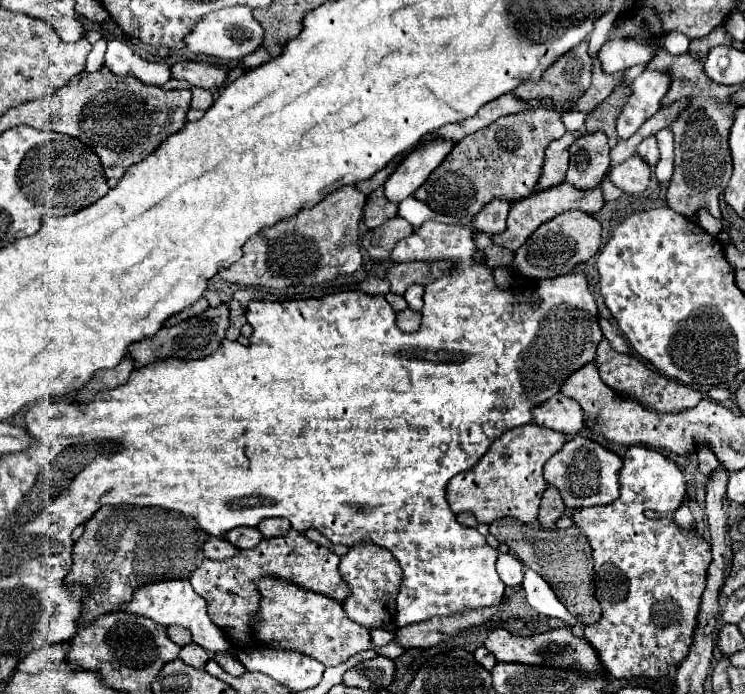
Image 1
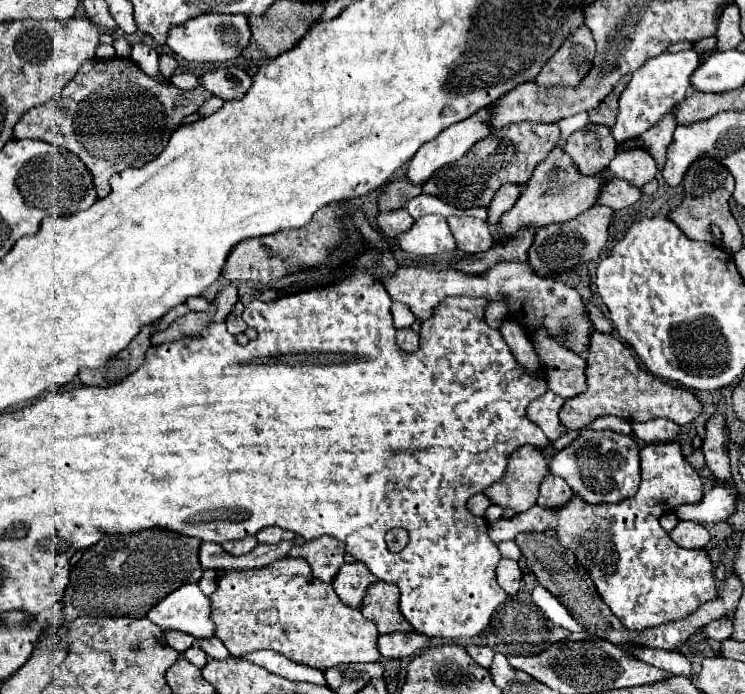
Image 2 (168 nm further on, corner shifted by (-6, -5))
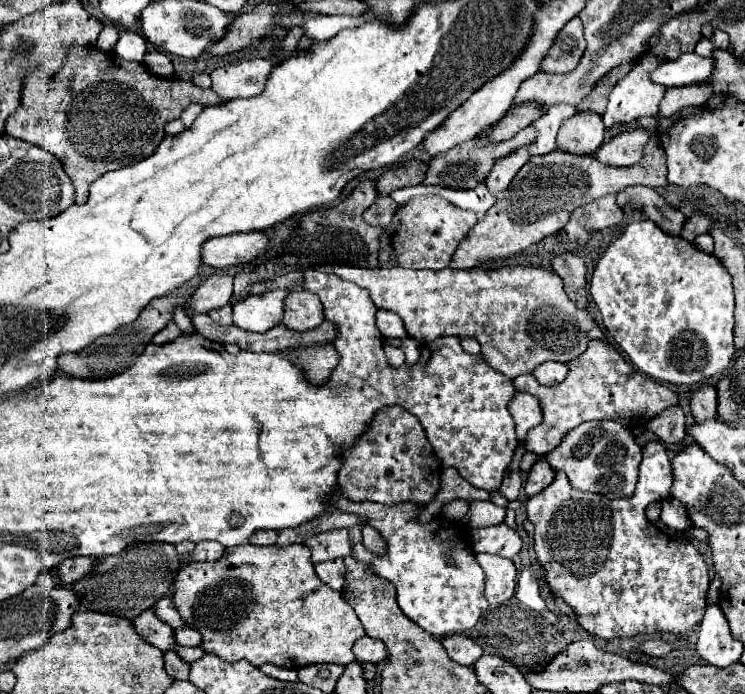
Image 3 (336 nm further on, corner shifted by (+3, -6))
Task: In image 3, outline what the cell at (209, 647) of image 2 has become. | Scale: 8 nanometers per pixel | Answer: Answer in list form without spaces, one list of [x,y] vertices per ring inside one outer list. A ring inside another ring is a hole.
[[[188,625],[176,629],[174,639],[176,639],[178,645],[188,645],[188,647],[200,647],[202,645],[202,635],[196,629],[188,627]]]

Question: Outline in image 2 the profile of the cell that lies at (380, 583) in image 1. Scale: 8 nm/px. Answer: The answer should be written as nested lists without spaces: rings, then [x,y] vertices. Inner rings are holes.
[[[351,562],[351,564],[343,564],[341,570],[335,574],[333,590],[339,594],[339,598],[345,604],[361,610],[361,600],[365,596],[365,590],[373,582],[379,580],[363,566],[363,562]]]

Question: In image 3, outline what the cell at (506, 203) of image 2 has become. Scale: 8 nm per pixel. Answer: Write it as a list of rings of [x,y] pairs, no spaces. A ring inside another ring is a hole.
[[[528,147],[514,151],[514,155],[508,155],[508,159],[500,159],[500,163],[496,163],[496,167],[492,167],[488,179],[486,179],[486,187],[488,191],[498,197],[500,193],[504,193],[510,185],[510,181],[516,177],[516,173],[520,171],[520,167],[530,159],[528,155]]]

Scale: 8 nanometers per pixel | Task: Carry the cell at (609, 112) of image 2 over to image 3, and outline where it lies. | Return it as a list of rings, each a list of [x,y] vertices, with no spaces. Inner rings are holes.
[[[622,63],[620,67],[612,69],[600,83],[596,83],[596,87],[594,87],[594,91],[588,95],[588,99],[584,99],[580,105],[576,105],[576,111],[594,111],[594,113],[598,113],[598,115],[604,115],[610,89],[612,89],[622,77],[628,75],[628,71],[632,69],[632,65],[634,65],[634,63]]]

